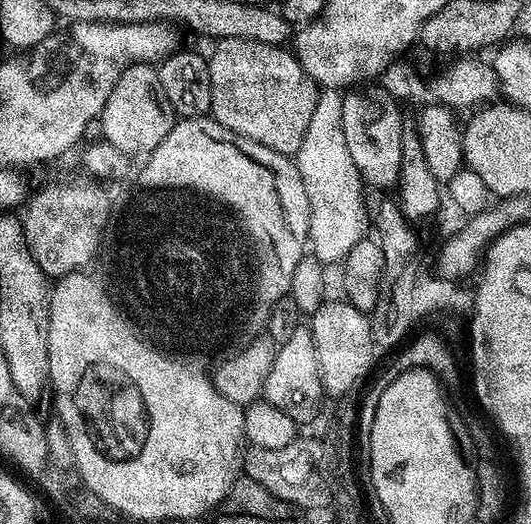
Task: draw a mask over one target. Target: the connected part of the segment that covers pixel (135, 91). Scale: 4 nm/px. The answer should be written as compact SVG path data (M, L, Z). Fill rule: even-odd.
M134 62L119 76L115 88L111 88L111 96L107 96L107 104L101 109L99 127L105 133L102 134L104 141L115 144L119 152L147 156L163 144L163 136L171 132L174 121L173 105L167 100L167 92L163 92L158 67L148 62Z

